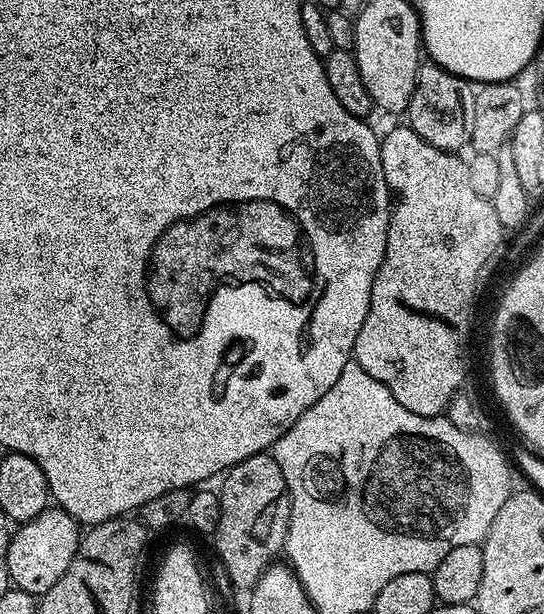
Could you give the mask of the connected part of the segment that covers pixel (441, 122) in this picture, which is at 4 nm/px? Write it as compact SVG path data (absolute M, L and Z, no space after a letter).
M420 63L415 89L405 113L406 123L417 134L421 134L425 142L446 152L458 153L463 150L459 148L466 149L471 143L475 93L472 81L445 71L437 63Z

